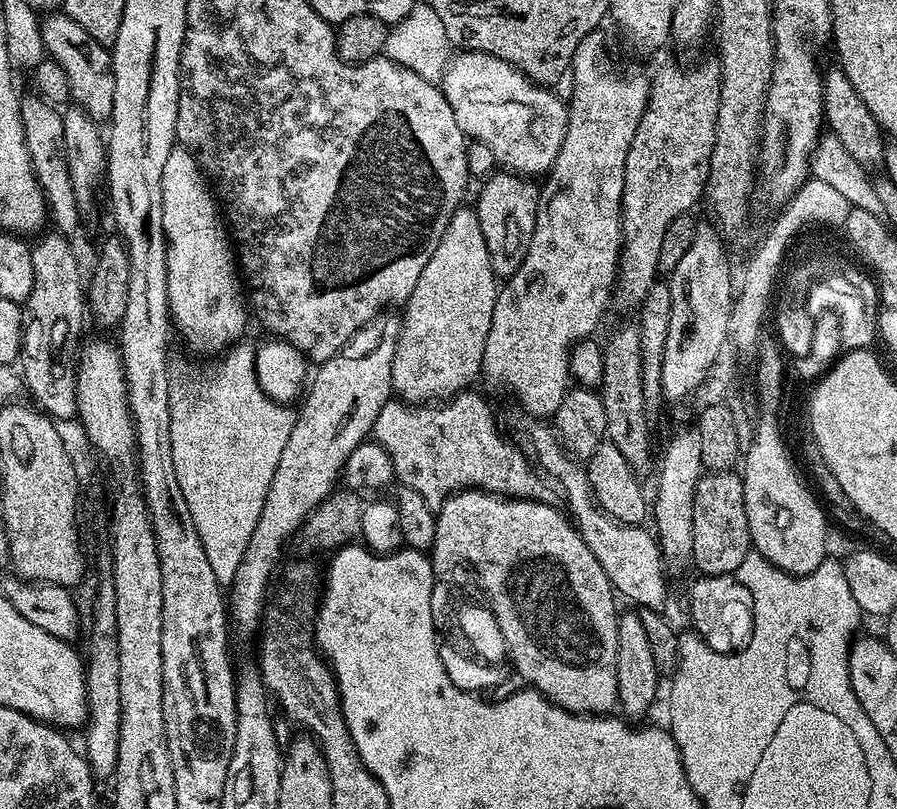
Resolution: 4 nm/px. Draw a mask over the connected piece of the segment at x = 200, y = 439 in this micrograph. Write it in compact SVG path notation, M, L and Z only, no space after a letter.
M237 342L219 357L217 364L208 364L199 368L196 364L187 364L184 360L173 359L170 364L168 381L170 382L170 450L174 454L174 474L178 478L178 486L186 497L186 506L190 510L190 518L194 518L194 530L198 530L198 538L202 538L202 550L206 550L206 559L214 569L214 578L222 586L230 586L234 582L234 574L242 562L242 554L246 554L246 546L250 546L250 534L254 534L254 526L258 526L258 514L262 514L262 506L266 502L266 494L270 490L270 482L274 482L274 470L278 470L278 458L282 458L282 450L286 450L286 442L290 439L290 430L294 430L296 412L283 403L274 401L265 394L256 380L256 348L253 345Z

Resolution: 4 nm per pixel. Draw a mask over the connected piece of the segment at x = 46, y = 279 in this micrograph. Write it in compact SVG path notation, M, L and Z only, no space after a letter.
M55 230L48 231L39 237L41 240L37 244L31 245L34 290L30 290L30 298L26 298L22 305L24 333L20 339L18 368L22 373L23 387L33 396L31 399L35 401L40 411L57 422L63 422L77 415L76 365L82 351L80 335L84 332L84 320L86 321L86 280L83 275L80 277L80 260L72 249L73 241Z

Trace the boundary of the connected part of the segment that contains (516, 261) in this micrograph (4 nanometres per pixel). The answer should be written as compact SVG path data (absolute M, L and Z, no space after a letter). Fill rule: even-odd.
M496 170L479 186L480 197L474 201L478 222L482 222L482 238L490 250L490 266L497 277L512 276L522 266L522 258L530 246L536 225L536 211L540 205L537 185L531 179L521 178L507 170Z

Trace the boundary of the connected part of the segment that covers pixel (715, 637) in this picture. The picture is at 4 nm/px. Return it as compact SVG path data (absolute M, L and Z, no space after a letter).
M701 575L697 577L690 588L690 614L694 622L694 626L711 653L715 655L731 655L738 652L748 644L749 638L753 631L752 616L752 595L748 588L741 586L736 580L735 575Z

